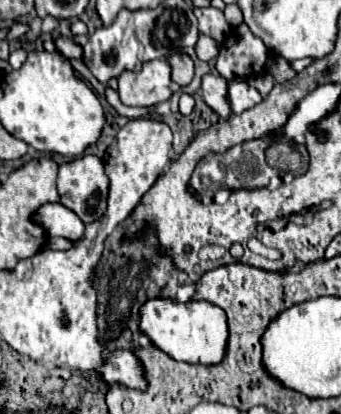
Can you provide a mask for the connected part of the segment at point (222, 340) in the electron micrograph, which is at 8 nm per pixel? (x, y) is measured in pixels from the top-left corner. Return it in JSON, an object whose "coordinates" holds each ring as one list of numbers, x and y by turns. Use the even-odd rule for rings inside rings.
{"coordinates":[[150,298,140,308,140,330,152,340,156,348,174,360,190,364,218,364,224,358,228,324,222,308,206,300,176,302,170,298]]}

